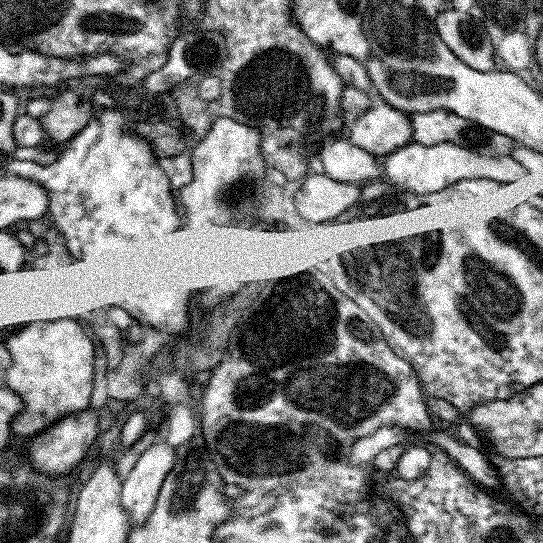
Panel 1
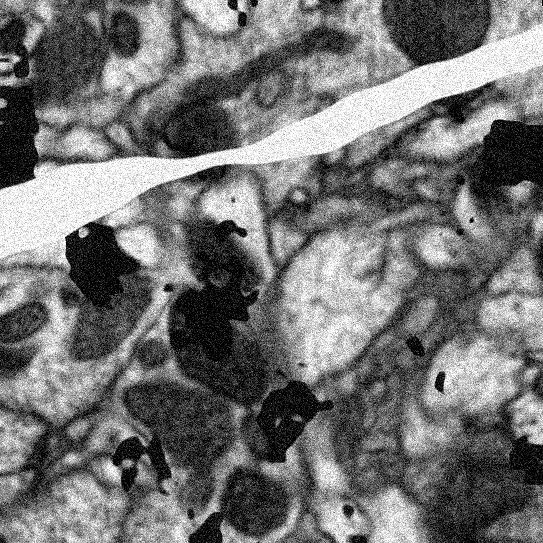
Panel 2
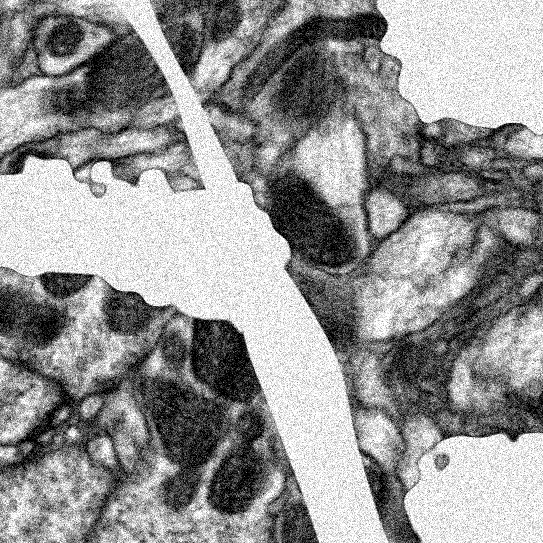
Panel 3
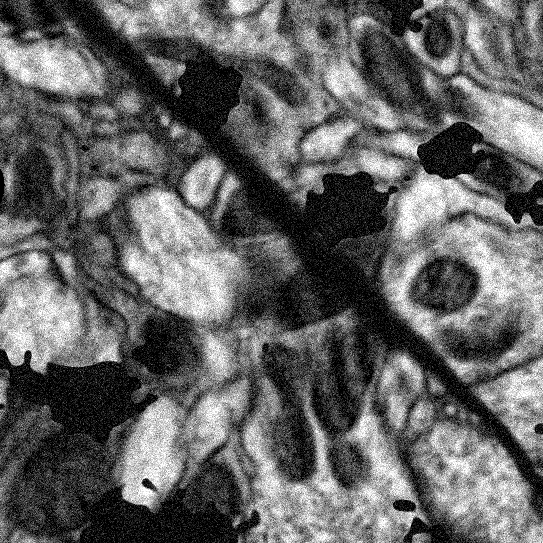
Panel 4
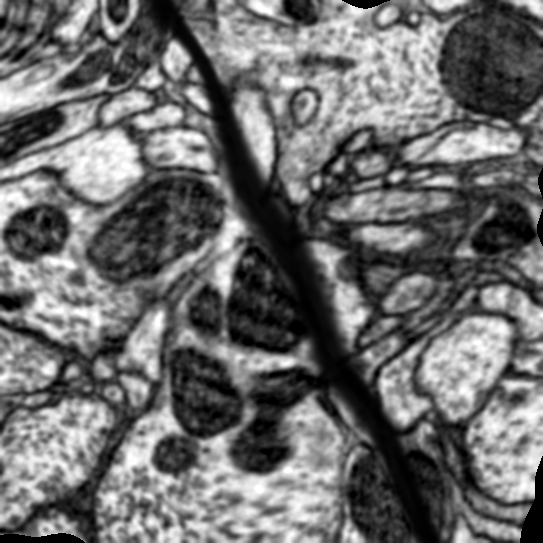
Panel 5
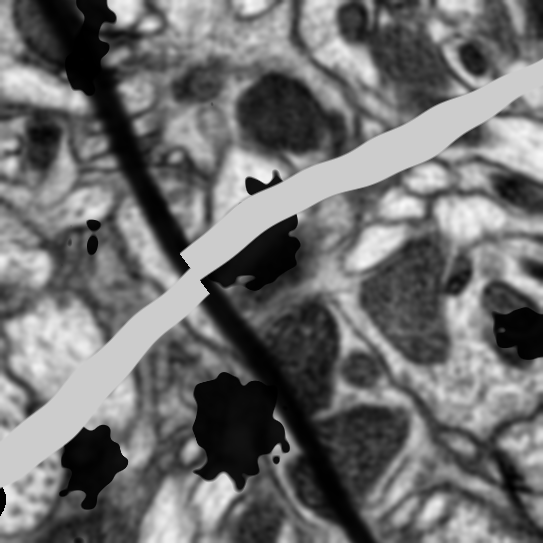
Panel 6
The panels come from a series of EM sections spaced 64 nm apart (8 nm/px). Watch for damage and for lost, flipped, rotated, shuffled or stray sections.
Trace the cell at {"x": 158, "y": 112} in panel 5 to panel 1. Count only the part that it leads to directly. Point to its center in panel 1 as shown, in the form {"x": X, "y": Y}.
{"x": 341, "y": 162}

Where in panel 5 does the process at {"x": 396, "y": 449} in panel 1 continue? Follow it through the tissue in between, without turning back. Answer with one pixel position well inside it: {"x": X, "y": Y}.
{"x": 139, "y": 390}

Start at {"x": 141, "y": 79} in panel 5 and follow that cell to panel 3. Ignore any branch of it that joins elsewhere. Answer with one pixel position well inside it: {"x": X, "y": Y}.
{"x": 165, "y": 110}

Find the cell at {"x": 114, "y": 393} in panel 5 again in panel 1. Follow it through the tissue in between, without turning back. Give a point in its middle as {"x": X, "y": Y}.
{"x": 415, "y": 461}

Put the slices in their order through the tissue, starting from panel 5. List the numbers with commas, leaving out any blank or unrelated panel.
5, 4, 3, 2, 6, 1

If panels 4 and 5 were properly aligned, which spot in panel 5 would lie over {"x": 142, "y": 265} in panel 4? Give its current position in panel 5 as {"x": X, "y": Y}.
{"x": 348, "y": 317}

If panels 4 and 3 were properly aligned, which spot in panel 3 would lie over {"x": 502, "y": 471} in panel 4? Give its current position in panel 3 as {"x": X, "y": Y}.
{"x": 15, "y": 498}

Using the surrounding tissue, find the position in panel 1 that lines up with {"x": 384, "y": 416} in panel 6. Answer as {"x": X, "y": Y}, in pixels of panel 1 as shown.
{"x": 383, "y": 373}

